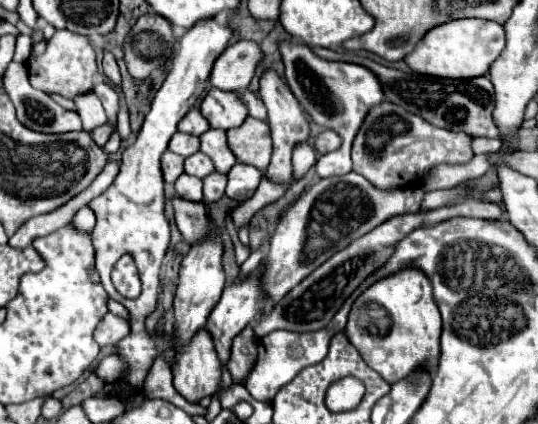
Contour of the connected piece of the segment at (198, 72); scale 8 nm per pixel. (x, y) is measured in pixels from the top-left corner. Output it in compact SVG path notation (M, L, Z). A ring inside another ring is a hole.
M216 20L198 22L190 30L186 30L186 34L180 38L180 48L174 56L172 70L166 76L162 88L156 92L140 134L134 138L134 144L124 150L122 166L116 180L108 186L108 190L104 190L100 196L96 196L88 204L96 214L96 228L92 232L92 244L96 250L96 268L100 272L102 286L110 298L126 306L128 316L130 316L132 332L130 336L126 336L122 342L116 344L116 354L126 362L126 370L122 372L120 380L132 386L134 390L142 390L144 378L148 370L152 368L154 358L158 356L156 342L146 332L144 320L148 314L156 310L160 266L170 244L170 226L164 216L166 198L164 198L160 158L166 152L172 134L178 132L178 122L206 92L214 60L224 52L230 38L232 38L232 30L226 24L218 24ZM124 254L130 254L134 258L140 272L140 280L142 280L142 294L134 300L122 298L110 282L110 272L114 264L120 260L120 256Z

